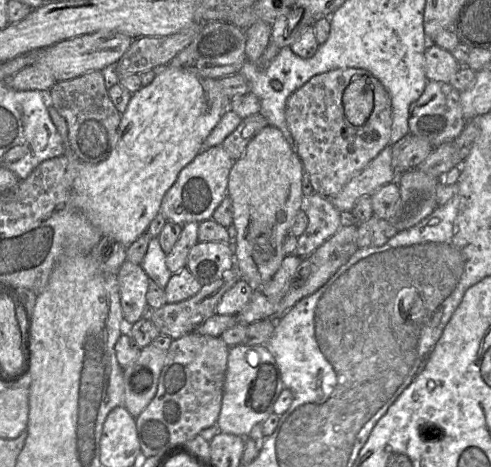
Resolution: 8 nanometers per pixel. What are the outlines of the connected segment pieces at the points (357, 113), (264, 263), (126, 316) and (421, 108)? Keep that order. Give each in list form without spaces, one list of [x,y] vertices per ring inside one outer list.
[[[364,80],[354,81],[344,90],[342,103],[347,121],[353,126],[362,126],[373,110],[373,91]]]
[[[268,125],[259,131],[248,143],[239,159],[234,161],[228,177],[227,194],[232,203],[233,225],[236,228],[236,240],[233,246],[234,267],[240,276],[254,290],[267,283],[279,269],[283,258],[283,242],[289,234],[296,215],[305,206],[302,195],[303,165],[292,150],[283,133]]]
[[[125,260],[116,274],[123,319],[129,325],[137,322],[148,306],[146,293],[149,277],[141,265]]]
[[[428,81],[422,95],[409,110],[409,134],[424,138],[434,148],[448,142],[453,142],[460,135],[467,121],[463,117],[460,92],[449,83]]]

